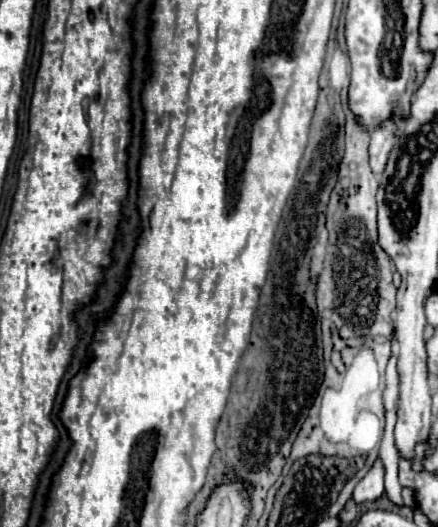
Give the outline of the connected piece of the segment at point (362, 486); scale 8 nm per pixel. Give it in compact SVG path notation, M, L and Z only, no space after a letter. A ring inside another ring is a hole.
M377 460L371 470L365 474L365 478L359 482L355 492L353 492L353 500L359 506L361 502L375 501L383 495L385 468L381 464L381 460Z

